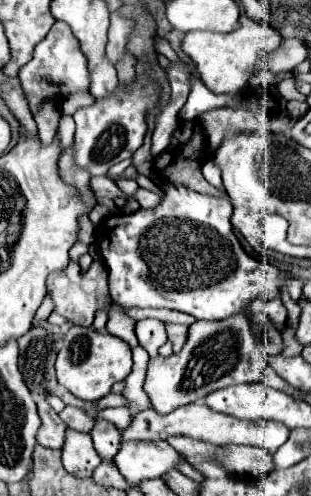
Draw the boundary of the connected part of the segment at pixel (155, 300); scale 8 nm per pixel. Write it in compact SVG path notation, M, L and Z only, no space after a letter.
M166 182L162 188L164 200L154 210L104 218L106 228L98 248L108 268L112 302L124 308L170 308L190 314L196 320L214 322L242 312L256 300L268 302L280 298L280 292L286 290L288 280L294 276L272 264L262 264L244 252L230 224L232 204L228 198L200 194L174 182Z

